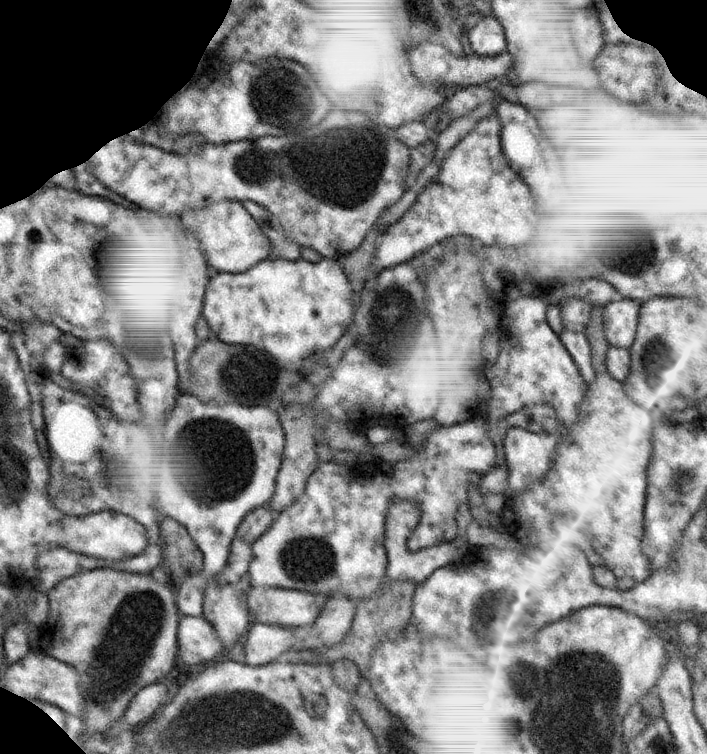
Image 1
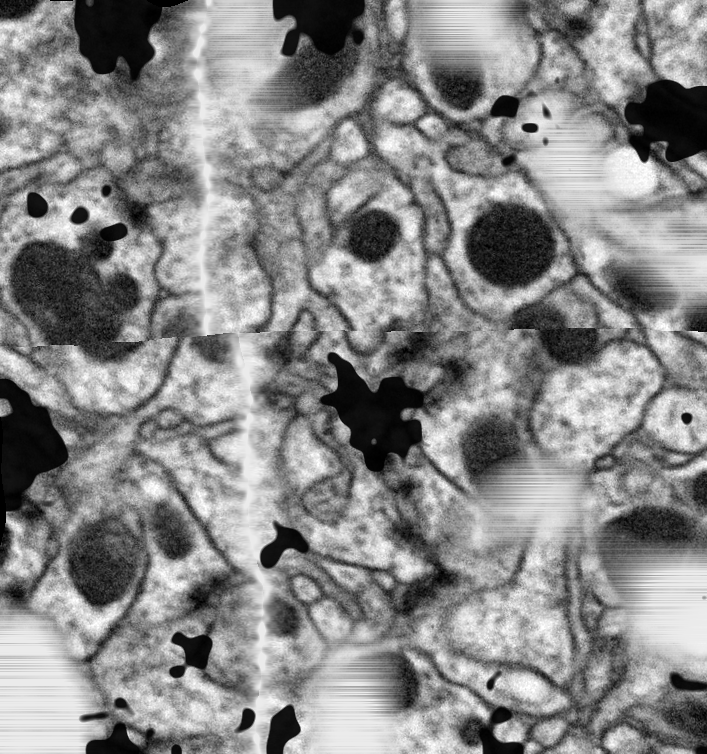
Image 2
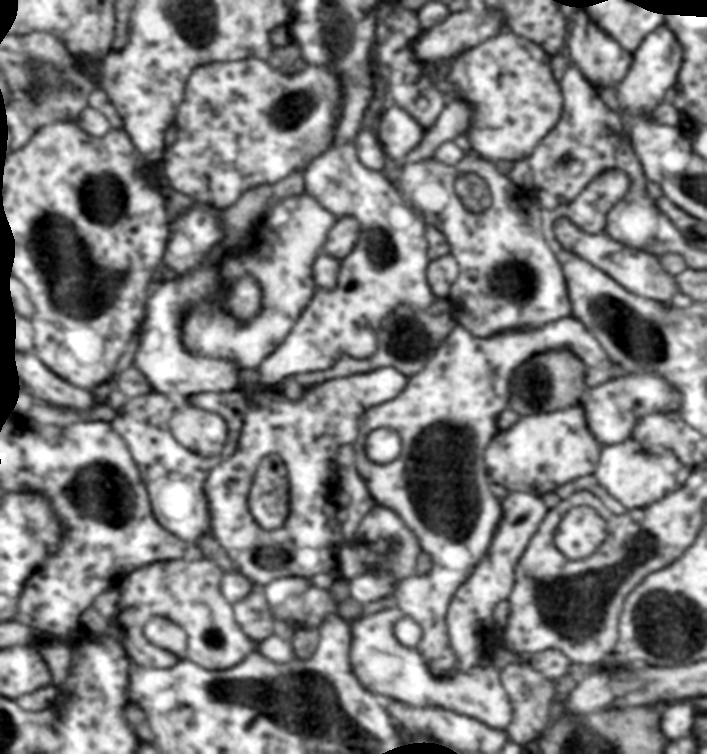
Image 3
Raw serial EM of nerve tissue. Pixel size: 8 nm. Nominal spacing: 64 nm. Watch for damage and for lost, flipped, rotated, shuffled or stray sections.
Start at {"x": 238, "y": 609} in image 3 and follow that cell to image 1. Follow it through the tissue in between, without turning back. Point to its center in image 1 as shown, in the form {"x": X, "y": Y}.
{"x": 620, "y": 319}

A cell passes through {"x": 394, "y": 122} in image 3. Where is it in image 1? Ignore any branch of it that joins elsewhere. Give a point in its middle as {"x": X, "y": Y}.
{"x": 197, "y": 640}

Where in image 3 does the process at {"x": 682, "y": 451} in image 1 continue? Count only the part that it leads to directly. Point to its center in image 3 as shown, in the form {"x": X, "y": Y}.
{"x": 86, "y": 470}

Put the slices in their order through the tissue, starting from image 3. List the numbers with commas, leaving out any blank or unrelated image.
3, 2, 1

